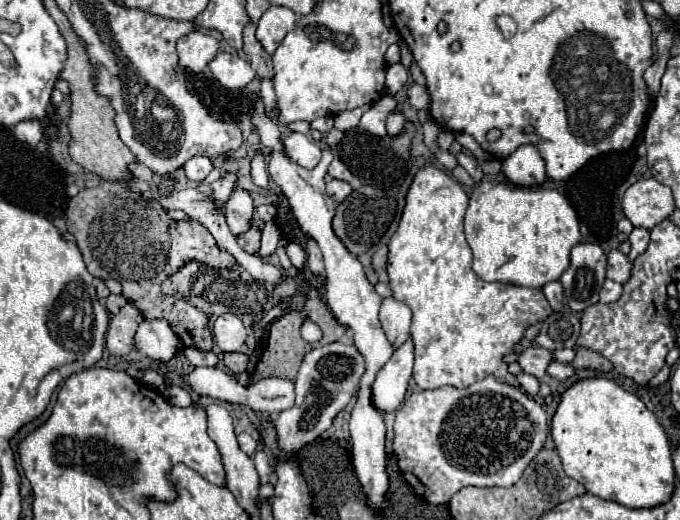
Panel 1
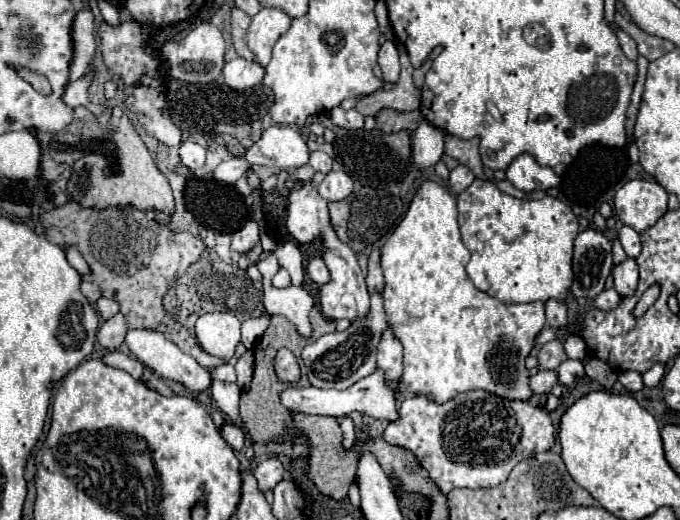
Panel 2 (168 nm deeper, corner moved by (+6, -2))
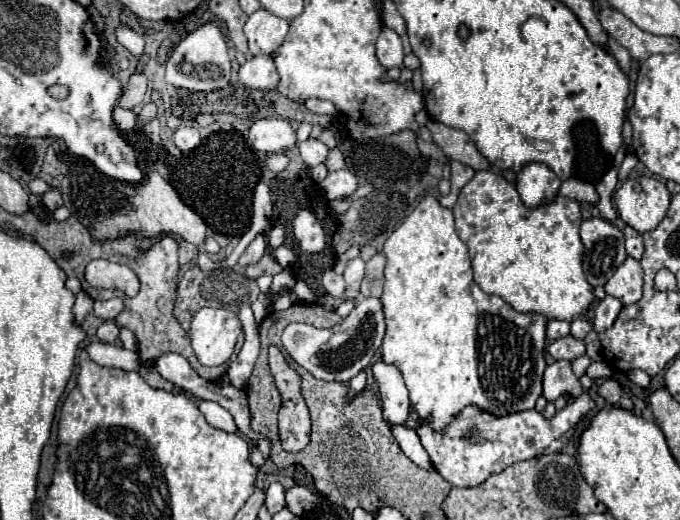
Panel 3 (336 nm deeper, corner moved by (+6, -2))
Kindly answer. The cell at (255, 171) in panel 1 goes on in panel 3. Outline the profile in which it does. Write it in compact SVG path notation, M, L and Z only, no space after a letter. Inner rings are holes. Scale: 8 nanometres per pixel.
M259 9L249 15L245 23L245 37L249 41L251 55L271 55L285 39L289 23L267 9Z

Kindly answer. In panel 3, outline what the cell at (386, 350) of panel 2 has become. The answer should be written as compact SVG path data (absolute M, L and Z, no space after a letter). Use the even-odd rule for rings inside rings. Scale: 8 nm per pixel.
M377 361L373 365L375 381L379 383L381 403L383 403L383 419L389 425L405 425L409 417L409 395L403 383L403 377L395 367L387 367L387 363Z

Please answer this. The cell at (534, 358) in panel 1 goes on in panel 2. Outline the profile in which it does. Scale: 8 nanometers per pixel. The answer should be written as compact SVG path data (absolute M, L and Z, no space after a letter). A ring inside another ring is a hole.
M555 339L555 341L549 341L545 343L539 353L537 353L537 365L539 365L539 371L545 371L545 369L557 369L563 361L565 361L565 351L563 351L563 343L561 339Z

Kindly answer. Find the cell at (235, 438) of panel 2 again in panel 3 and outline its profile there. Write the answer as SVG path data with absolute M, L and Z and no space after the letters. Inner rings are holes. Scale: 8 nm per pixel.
M199 401L197 407L211 427L217 427L217 429L223 429L229 433L237 433L237 427L235 427L231 413L227 409L223 409L221 405L217 405L215 401Z

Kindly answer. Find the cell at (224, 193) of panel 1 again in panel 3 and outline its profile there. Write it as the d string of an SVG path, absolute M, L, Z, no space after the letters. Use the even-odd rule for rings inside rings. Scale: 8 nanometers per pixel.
M279 117L253 121L253 125L249 127L249 139L257 151L265 153L289 151L297 143L291 123Z

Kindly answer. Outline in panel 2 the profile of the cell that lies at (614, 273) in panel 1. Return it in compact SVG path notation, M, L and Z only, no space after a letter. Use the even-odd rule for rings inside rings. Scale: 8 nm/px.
M625 259L623 263L615 265L611 275L613 275L613 283L615 283L613 287L621 297L635 293L635 287L637 287L637 281L639 281L635 259Z

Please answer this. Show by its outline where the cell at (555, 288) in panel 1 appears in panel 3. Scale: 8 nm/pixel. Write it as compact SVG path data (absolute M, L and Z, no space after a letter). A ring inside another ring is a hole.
M549 321L547 323L547 341L557 341L561 337L569 335L569 323L567 321Z

